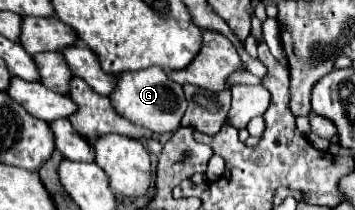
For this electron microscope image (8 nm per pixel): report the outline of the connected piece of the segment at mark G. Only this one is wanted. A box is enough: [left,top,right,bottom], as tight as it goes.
[110,68,186,134]

